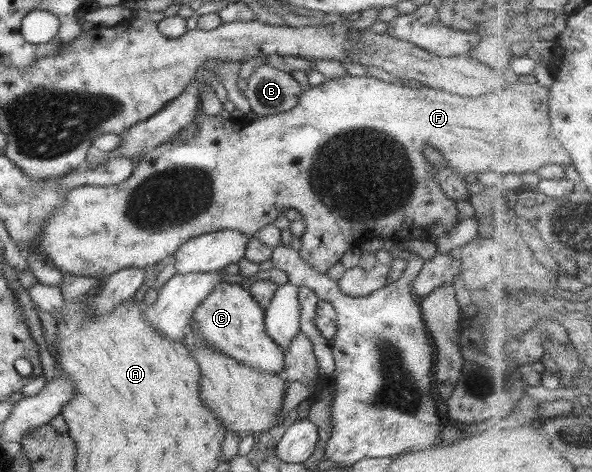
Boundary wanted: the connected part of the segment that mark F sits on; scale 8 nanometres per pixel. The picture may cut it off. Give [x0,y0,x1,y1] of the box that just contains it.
[32,73,574,278]

